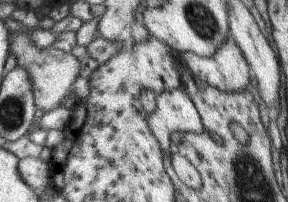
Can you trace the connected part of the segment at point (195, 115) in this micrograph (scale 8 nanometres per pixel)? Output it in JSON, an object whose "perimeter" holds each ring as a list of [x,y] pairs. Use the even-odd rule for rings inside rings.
{"perimeter":[[[185,86],[159,93],[159,108],[149,118],[149,124],[161,146],[169,149],[171,134],[203,134],[205,123]]]}

